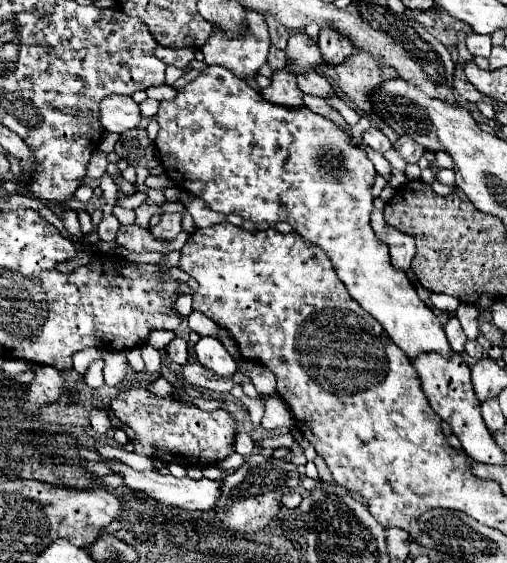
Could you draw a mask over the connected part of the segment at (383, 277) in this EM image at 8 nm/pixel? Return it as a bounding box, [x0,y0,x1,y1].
[156,65,452,359]

